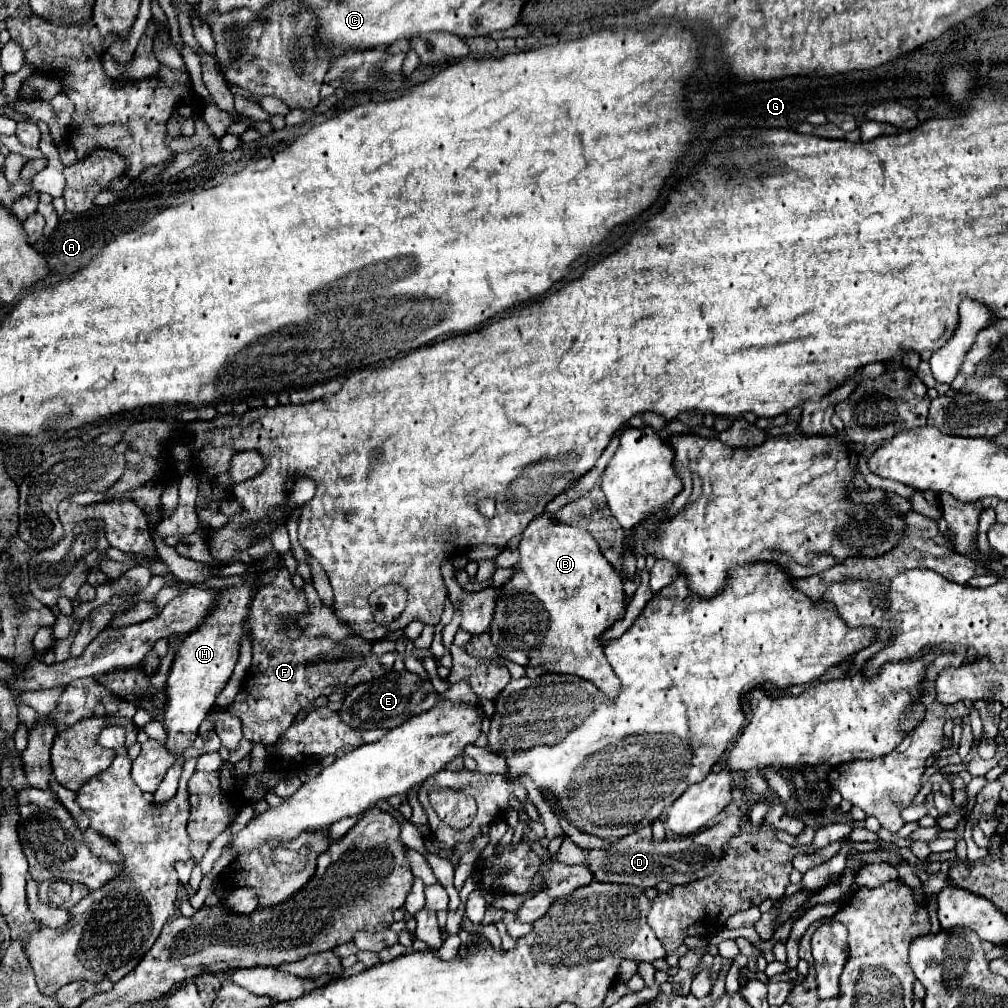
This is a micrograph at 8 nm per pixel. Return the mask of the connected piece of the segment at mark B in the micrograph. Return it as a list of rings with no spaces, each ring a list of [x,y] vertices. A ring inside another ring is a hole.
[[[546,515],[538,517],[524,529],[518,549],[518,571],[502,587],[496,615],[490,625],[490,637],[498,649],[498,655],[524,667],[544,667],[546,673],[568,673],[592,681],[610,701],[616,701],[616,697],[620,695],[620,679],[608,665],[602,635],[626,613],[622,577],[600,553],[598,543],[588,531],[576,525],[554,523]]]

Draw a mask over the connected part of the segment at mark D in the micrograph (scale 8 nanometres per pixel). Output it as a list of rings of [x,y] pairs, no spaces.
[[[728,815],[720,823],[704,831],[698,831],[696,835],[678,841],[662,841],[656,845],[652,841],[652,829],[644,827],[626,837],[610,839],[608,847],[584,849],[586,851],[584,865],[588,865],[594,879],[602,883],[628,883],[628,885],[638,885],[640,889],[656,887],[660,881],[668,881],[672,885],[686,885],[692,879],[700,879],[712,873],[712,869],[718,865],[722,857],[724,841],[736,835],[736,829],[740,829],[738,817]]]

